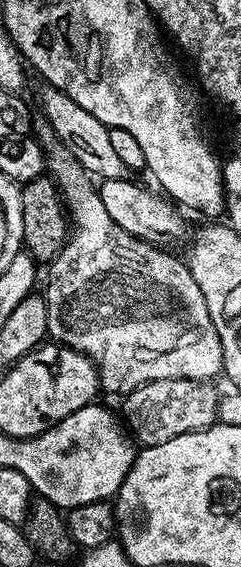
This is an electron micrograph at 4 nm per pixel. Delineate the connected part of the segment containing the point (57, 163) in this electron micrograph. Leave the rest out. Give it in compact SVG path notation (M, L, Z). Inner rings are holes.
M45 119L39 120L39 125L37 122L36 136L46 151L46 173L54 178L54 184L62 194L69 225L66 246L48 265L50 278L44 290L47 334L57 344L89 357L98 367L98 380L105 392L107 389L110 393L125 395L156 379L209 382L214 379L210 377L217 373L219 376L223 372L220 335L212 323L212 315L208 315L208 303L204 303L204 295L200 295L200 287L196 287L196 279L192 279L185 260L181 256L173 257L170 254L173 252L150 245L112 223L112 215L104 208L91 174L72 151L62 146L62 141Z

